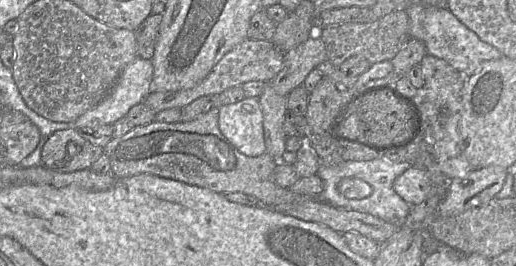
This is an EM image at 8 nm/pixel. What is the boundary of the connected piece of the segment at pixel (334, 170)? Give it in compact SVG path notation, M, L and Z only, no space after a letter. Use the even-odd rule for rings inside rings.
M373 159L369 161L347 161L336 166L320 165L317 175L323 182L323 191L319 199L333 206L376 216L394 225L402 225L410 213L412 206L404 201L393 189L394 180L412 165L407 162L394 163L388 159ZM348 177L364 180L372 187L372 193L363 199L348 199L338 191L339 182Z

